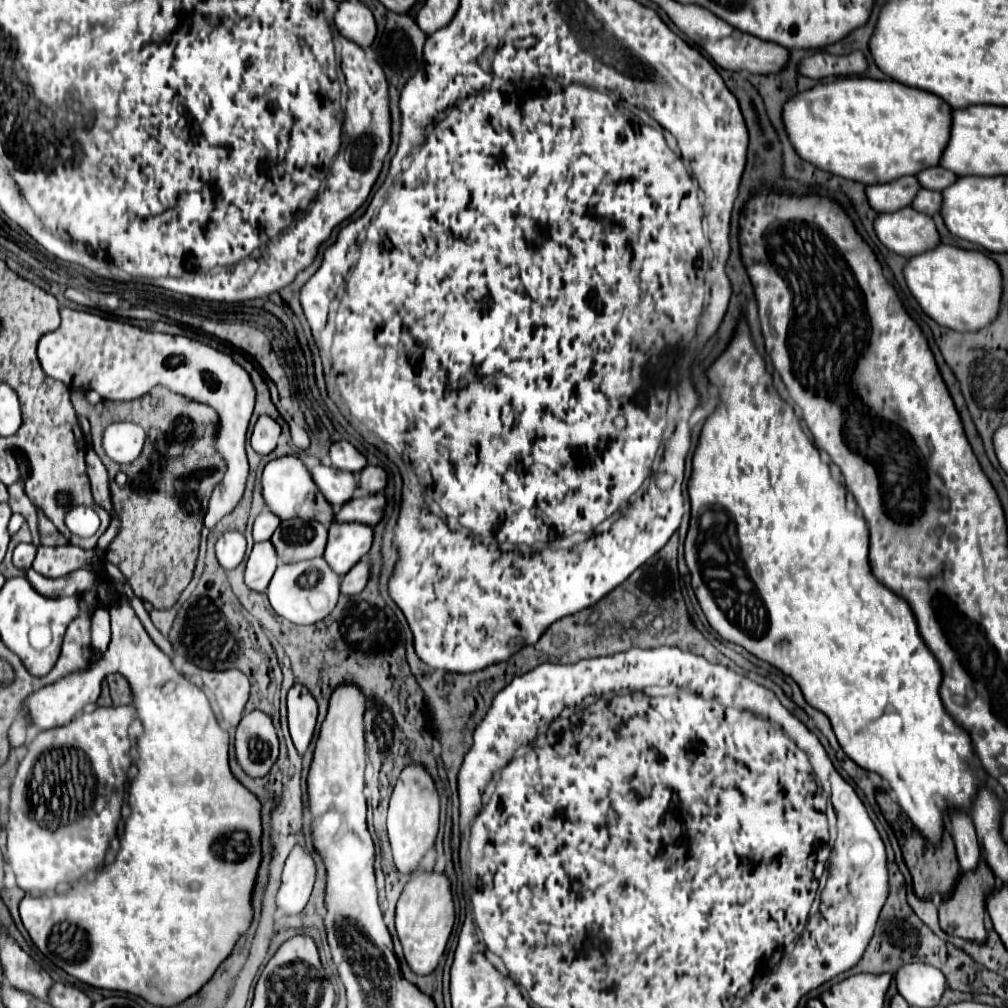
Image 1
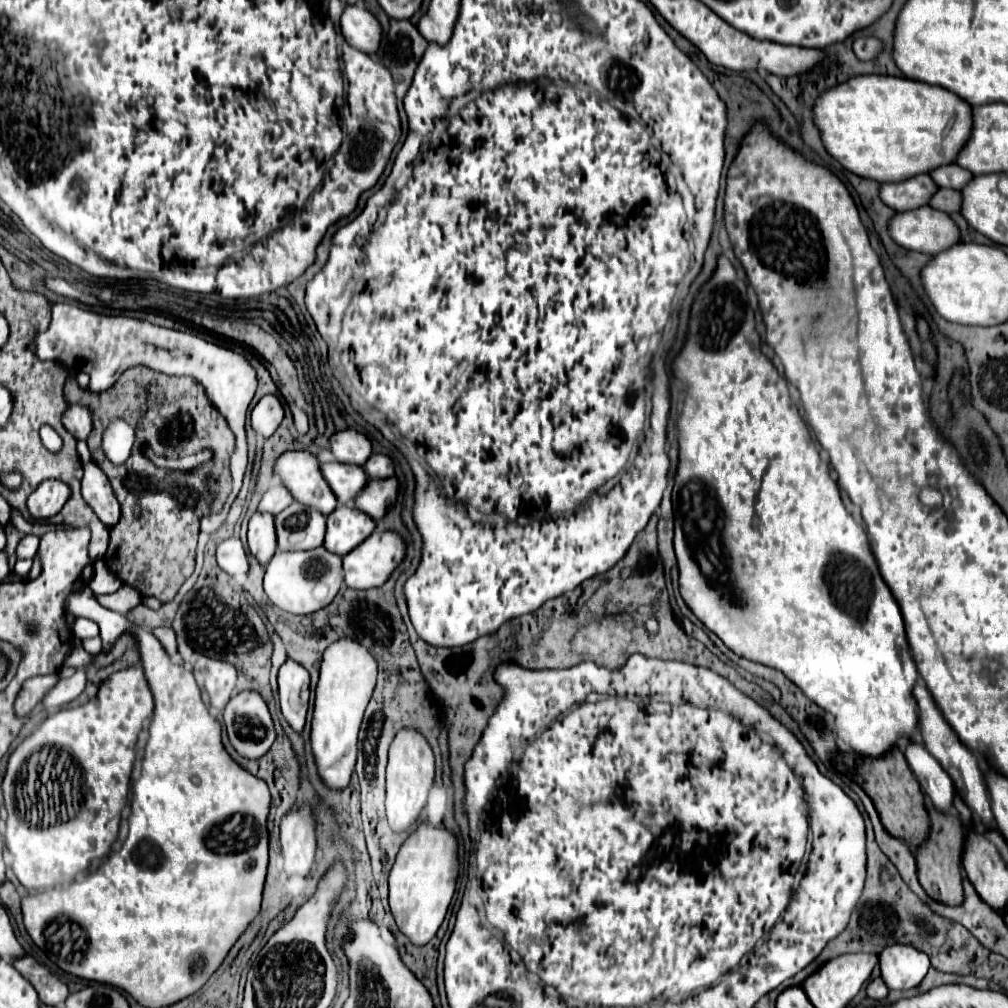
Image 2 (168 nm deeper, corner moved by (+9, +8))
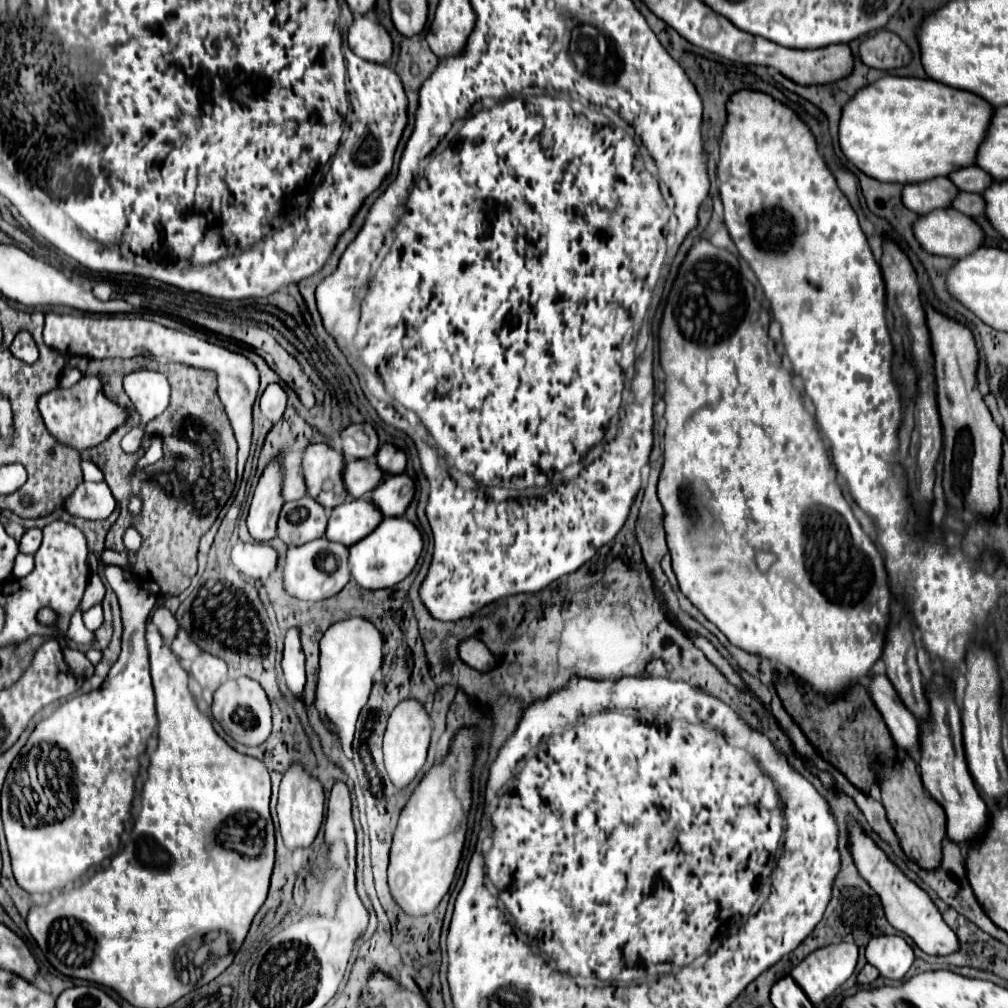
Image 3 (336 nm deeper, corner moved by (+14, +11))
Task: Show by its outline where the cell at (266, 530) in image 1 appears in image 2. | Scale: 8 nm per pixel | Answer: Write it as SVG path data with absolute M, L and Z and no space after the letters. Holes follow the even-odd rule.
M275 484L275 486L271 486L263 494L263 500L259 504L259 510L261 512L269 512L269 514L277 514L277 512L281 512L291 502L293 502L293 498L291 498L289 490L283 484Z

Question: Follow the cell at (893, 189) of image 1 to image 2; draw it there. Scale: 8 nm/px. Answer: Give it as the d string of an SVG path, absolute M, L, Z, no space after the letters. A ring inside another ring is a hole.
M929 174L913 176L905 182L881 184L881 200L897 212L907 212L909 208L921 208L929 204L929 196L937 192L937 184Z

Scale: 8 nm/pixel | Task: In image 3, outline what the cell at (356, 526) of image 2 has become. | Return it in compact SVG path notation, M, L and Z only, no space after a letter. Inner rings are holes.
M364 499L344 501L330 513L326 539L350 547L368 533L372 533L380 519L382 513L376 513L376 509L372 509L372 505L368 505L368 501Z

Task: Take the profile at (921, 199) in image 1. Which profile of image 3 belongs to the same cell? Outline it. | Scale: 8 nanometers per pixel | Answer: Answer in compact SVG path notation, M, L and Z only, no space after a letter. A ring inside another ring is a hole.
M960 191L956 195L956 199L952 201L952 209L968 215L968 217L976 217L976 215L984 215L984 201L978 193L966 193Z

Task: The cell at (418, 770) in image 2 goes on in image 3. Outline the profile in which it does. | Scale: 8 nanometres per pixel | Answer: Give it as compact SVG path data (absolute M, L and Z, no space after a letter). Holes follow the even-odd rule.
M406 699L392 711L388 719L388 729L384 733L384 765L396 789L406 789L422 771L426 763L430 735L432 735L432 727L430 727L428 711L418 701Z

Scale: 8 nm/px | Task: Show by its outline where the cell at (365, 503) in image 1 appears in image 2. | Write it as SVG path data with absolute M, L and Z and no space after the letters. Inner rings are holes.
M397 478L369 480L367 486L355 498L355 508L369 514L373 520L379 520L389 512L389 508L397 500L397 492L399 492Z

